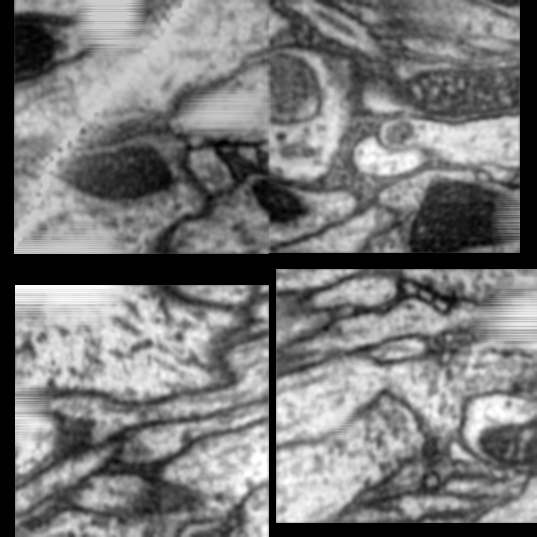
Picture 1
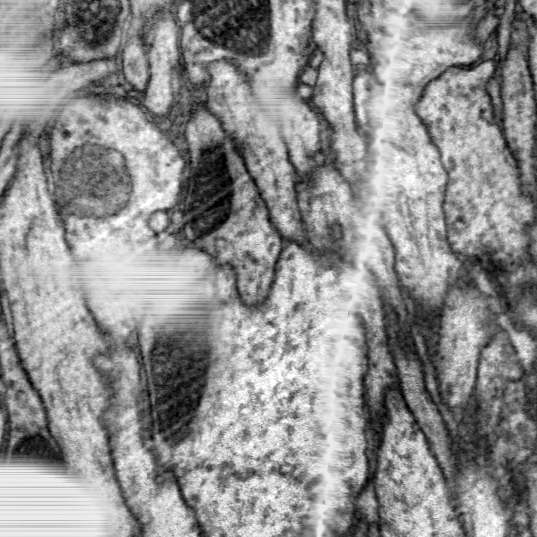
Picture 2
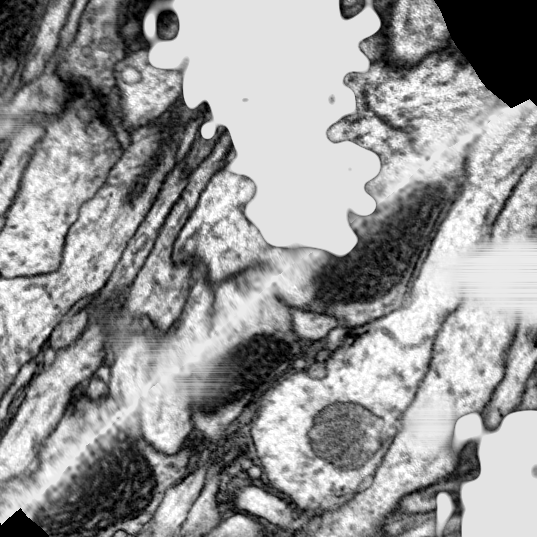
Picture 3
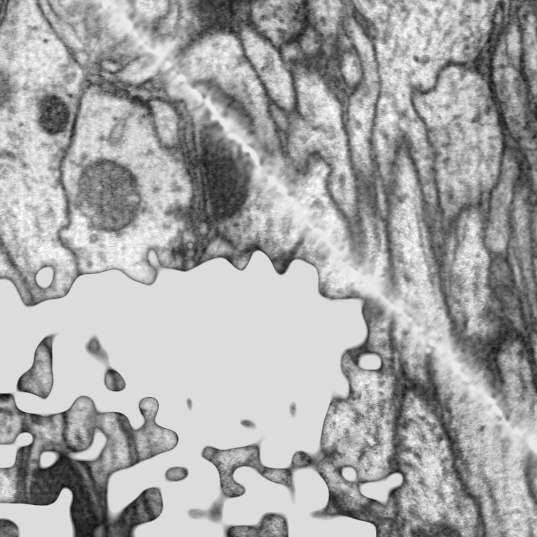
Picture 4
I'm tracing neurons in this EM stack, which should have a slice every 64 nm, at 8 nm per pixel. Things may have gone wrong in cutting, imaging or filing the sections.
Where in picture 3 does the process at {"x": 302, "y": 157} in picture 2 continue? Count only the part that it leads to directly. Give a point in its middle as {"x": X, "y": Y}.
{"x": 128, "y": 372}

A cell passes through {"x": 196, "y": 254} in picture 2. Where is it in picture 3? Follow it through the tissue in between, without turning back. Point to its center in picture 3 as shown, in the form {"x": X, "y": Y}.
{"x": 308, "y": 325}

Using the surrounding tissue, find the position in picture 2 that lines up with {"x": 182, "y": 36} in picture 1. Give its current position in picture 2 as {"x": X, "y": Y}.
{"x": 43, "y": 310}

